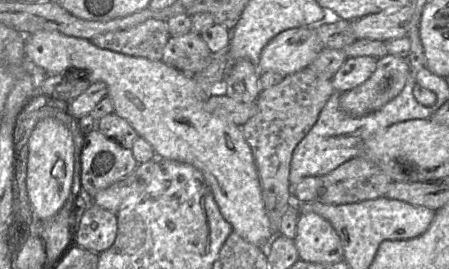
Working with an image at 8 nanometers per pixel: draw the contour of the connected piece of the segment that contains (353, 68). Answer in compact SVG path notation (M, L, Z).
M370 56L347 58L332 78L335 92L344 93L365 83L376 70L377 61Z

